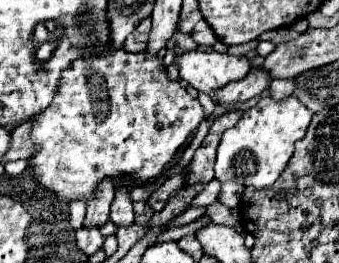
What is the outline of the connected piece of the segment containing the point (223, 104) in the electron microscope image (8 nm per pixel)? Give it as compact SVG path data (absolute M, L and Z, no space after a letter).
M253 67L247 77L239 79L239 81L233 81L227 87L217 89L213 93L215 105L217 105L219 111L237 109L241 103L247 103L253 97L261 95L269 87L269 83L271 83L271 77L267 75L267 71L263 71L259 67Z

